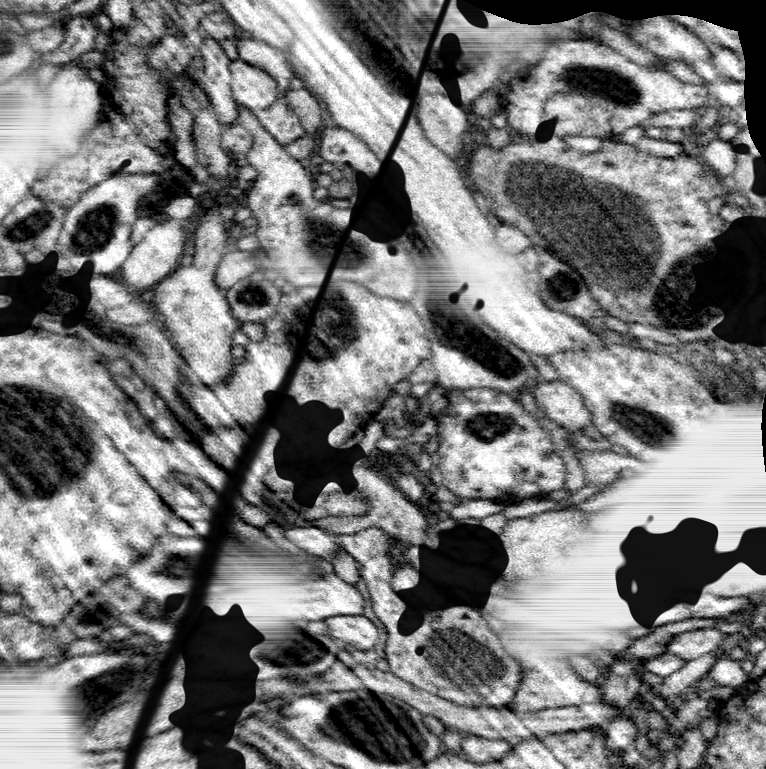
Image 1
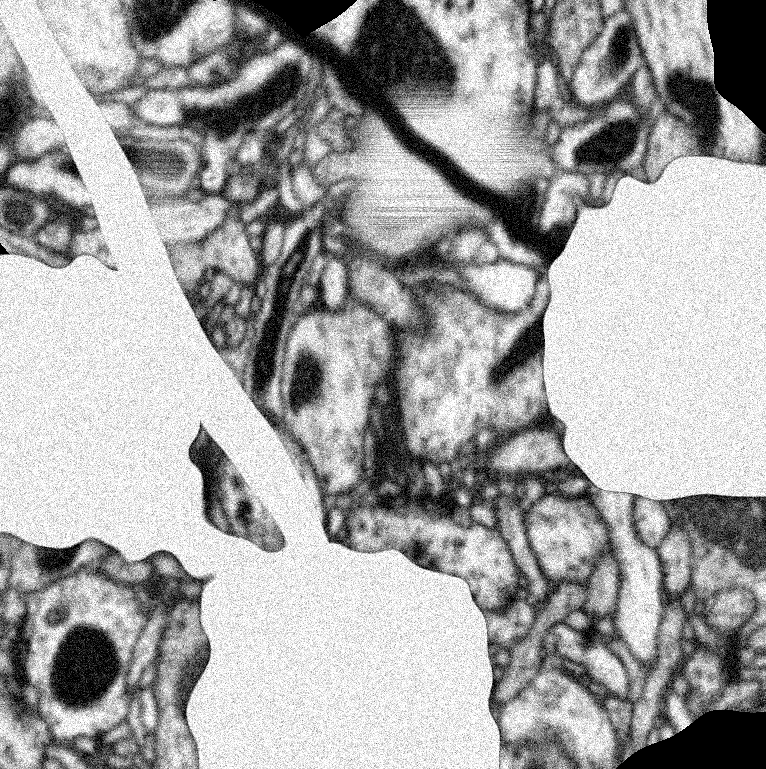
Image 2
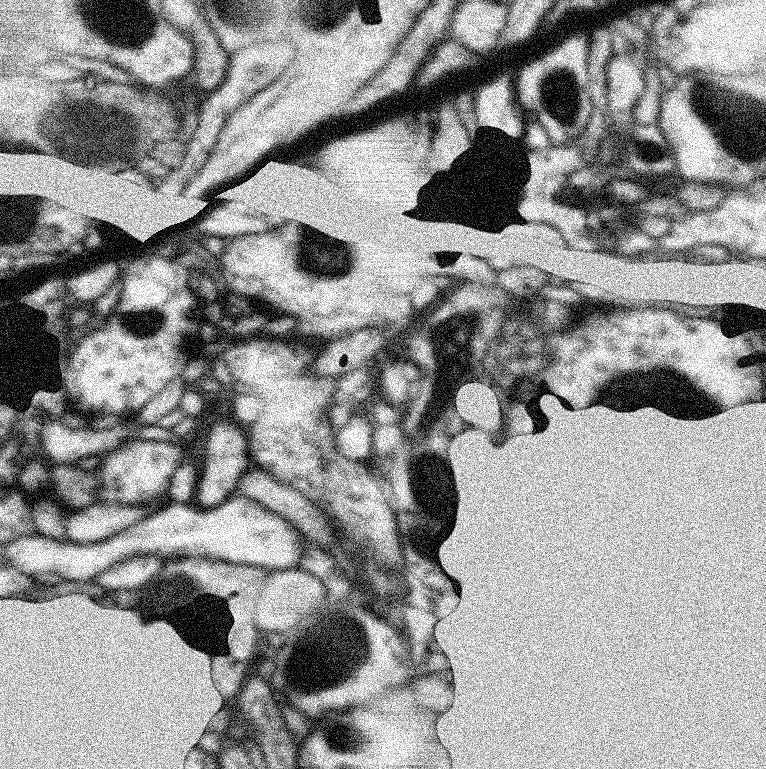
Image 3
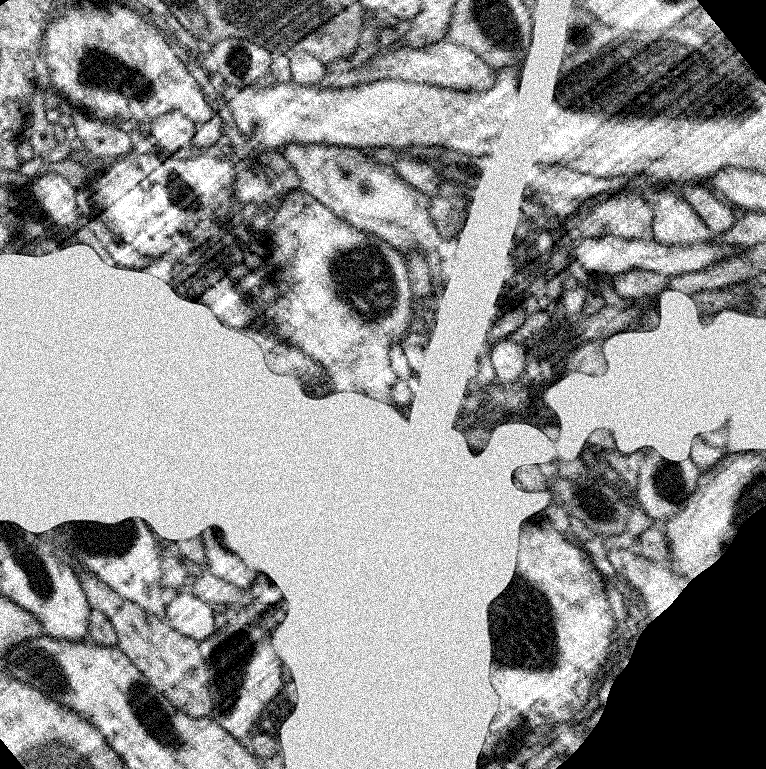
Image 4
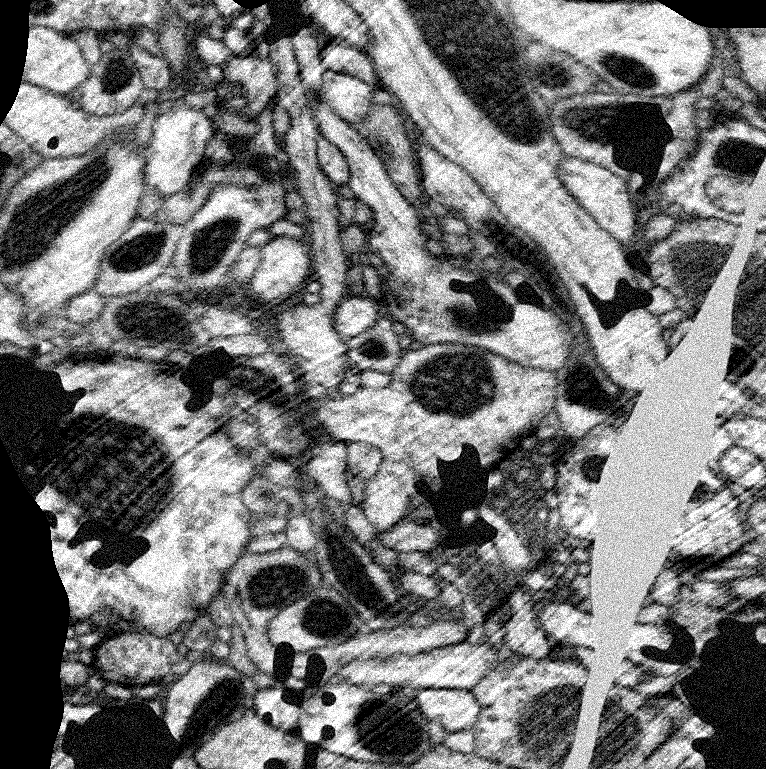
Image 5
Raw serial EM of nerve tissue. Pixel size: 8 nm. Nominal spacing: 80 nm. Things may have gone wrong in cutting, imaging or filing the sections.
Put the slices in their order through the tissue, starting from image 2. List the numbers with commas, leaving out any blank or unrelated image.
2, 3, 4, 5, 1

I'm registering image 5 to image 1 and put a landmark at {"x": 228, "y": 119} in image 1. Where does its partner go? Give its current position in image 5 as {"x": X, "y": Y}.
{"x": 326, "y": 137}

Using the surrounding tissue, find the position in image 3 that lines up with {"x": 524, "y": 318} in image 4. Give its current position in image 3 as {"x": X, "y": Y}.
{"x": 424, "y": 152}

